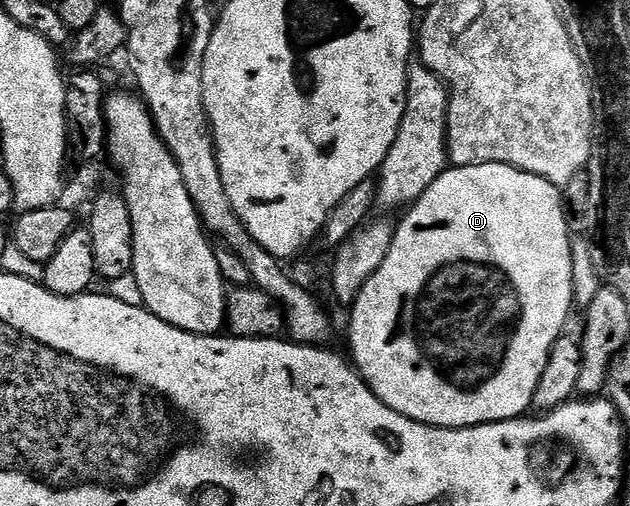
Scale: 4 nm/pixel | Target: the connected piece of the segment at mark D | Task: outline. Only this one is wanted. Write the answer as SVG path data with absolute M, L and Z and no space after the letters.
M502 163L449 167L445 169L443 175L410 206L403 216L404 215L405 217L401 219L400 225L398 221L398 224L395 226L392 235L392 246L386 255L386 259L382 263L382 267L378 267L378 271L374 276L364 284L355 304L350 307L352 318L348 321L348 345L352 348L352 357L350 356L351 364L354 366L356 372L363 377L368 388L374 391L374 395L378 395L378 399L382 399L382 403L386 403L386 407L390 407L394 411L406 415L411 421L417 421L423 425L433 425L439 429L468 429L472 425L489 425L495 421L512 421L515 417L525 416L525 414L532 409L532 400L534 399L534 391L538 387L538 379L542 379L542 371L546 371L550 347L554 347L554 343L565 332L564 324L568 321L568 312L574 309L572 299L573 238L571 236L568 237L568 221L570 222L570 217L566 212L566 202L561 190L557 188L557 186L551 185L544 177L539 177L533 173L527 173L526 171L515 169Z

